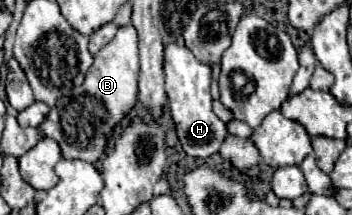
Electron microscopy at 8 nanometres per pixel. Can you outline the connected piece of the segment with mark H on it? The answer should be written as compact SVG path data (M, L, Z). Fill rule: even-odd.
M167 45L165 47L165 91L169 97L169 109L171 117L175 121L177 137L181 141L181 147L187 155L197 159L207 159L215 153L219 153L221 143L227 137L227 125L213 113L211 107L211 67L197 61L195 55L181 45Z

